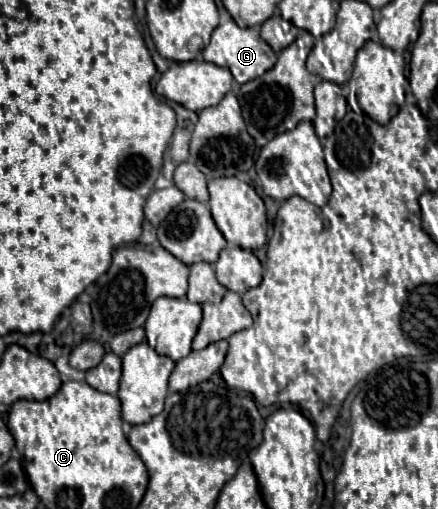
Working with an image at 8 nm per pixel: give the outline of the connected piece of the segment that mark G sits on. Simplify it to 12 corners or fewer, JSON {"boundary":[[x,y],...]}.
{"boundary":[[220,24],[204,60],[246,84],[276,64],[258,28]]}

